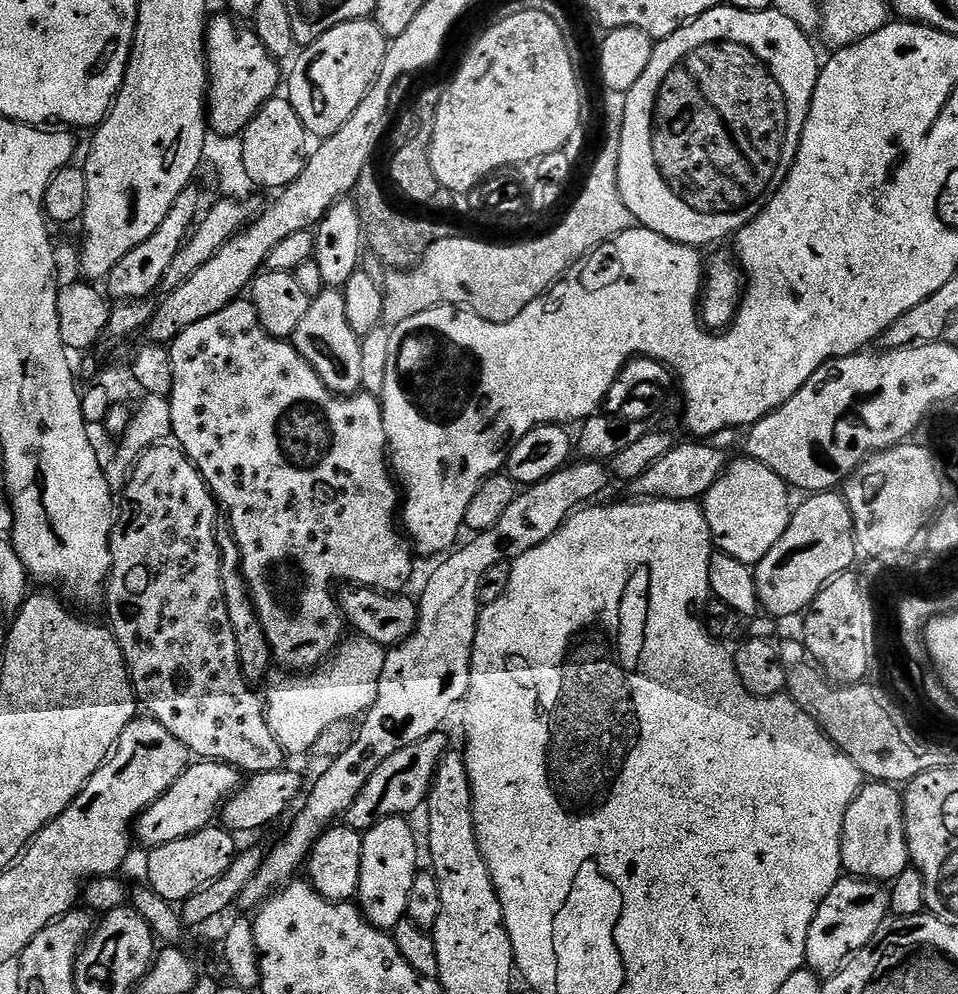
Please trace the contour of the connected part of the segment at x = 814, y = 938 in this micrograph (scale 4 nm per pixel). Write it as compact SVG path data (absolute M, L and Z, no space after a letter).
M841 878L834 890L826 894L826 902L818 906L814 922L810 922L804 955L807 967L817 976L827 978L843 968L846 961L852 959L856 953L861 952L889 919L888 893L889 889L883 883L874 880Z

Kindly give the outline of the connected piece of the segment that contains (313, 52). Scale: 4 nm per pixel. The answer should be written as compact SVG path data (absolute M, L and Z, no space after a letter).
M375 19L351 20L334 26L334 30L326 30L322 38L295 57L296 65L286 76L286 97L308 134L327 138L346 126L350 114L358 110L369 86L375 82L389 43Z

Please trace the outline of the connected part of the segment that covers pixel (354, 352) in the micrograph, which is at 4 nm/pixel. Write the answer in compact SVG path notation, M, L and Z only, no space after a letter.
M324 287L317 296L311 297L308 309L302 322L298 322L298 330L290 338L290 342L306 358L306 362L322 378L322 382L337 396L354 396L361 391L362 382L362 346L361 337L346 322L346 298L338 288Z

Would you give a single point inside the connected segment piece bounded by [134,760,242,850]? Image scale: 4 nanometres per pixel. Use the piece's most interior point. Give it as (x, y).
(197, 796)

